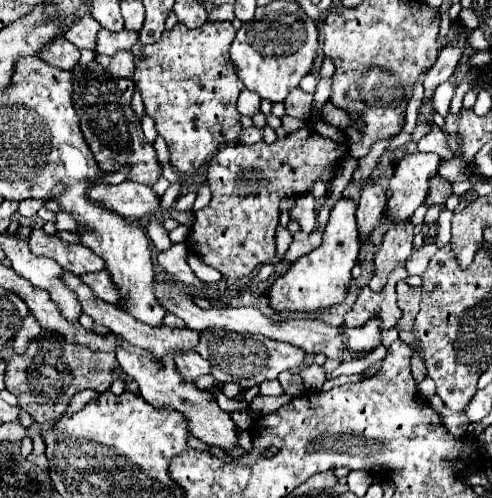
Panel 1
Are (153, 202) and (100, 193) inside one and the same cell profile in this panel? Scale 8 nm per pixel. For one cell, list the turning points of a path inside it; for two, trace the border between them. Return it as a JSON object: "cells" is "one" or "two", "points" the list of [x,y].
{"cells":"one","points":[[153,203],[130,207]]}

